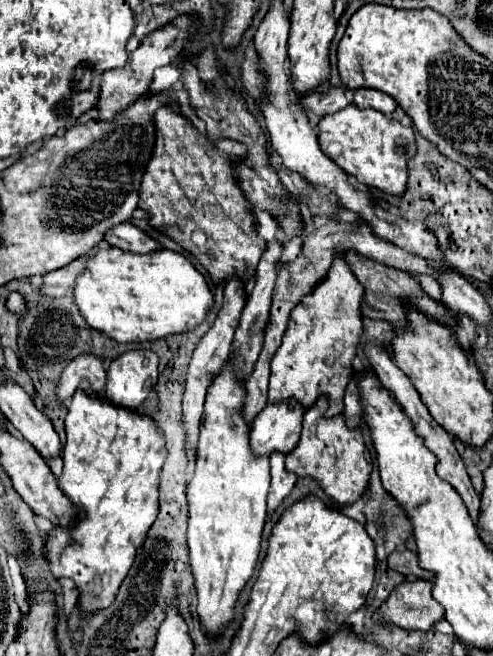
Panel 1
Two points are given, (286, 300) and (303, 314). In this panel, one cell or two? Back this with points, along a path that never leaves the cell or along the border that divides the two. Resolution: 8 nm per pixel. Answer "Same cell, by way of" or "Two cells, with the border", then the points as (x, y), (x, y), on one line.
Two cells, with the border (268, 386), (270, 365), (275, 352), (277, 352), (281, 345), (291, 312), (325, 278), (336, 253), (345, 252)

